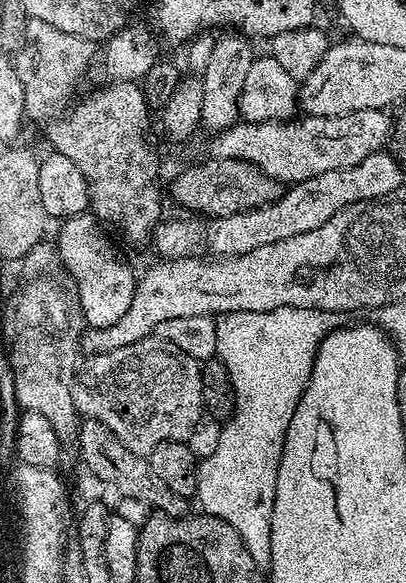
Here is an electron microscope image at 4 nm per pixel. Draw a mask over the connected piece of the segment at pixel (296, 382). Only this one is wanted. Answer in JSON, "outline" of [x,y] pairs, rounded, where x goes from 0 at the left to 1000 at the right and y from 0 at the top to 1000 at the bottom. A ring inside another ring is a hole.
{"outline":[[[692,527],[667,533],[574,533],[569,540],[544,542],[534,549],[532,599],[567,623],[567,636],[576,636],[576,657],[586,657],[586,719],[557,732],[557,746],[544,758],[567,765],[567,787],[576,792],[576,822],[554,822],[547,815],[527,815],[527,794],[500,786],[488,796],[488,861],[505,882],[542,887],[557,894],[557,863],[576,856],[576,870],[586,877],[606,877],[606,883],[576,883],[586,897],[571,907],[591,914],[601,935],[616,931],[655,931],[645,938],[645,952],[670,955],[670,873],[680,859],[680,818],[690,804],[690,784],[700,777],[704,736],[712,726],[695,719],[719,719],[719,708],[749,674],[773,631],[773,614],[783,595],[815,568],[837,561],[835,542],[820,533],[781,533],[778,530],[739,530],[736,527]],[[616,877],[655,877],[655,883],[616,883]]]}

